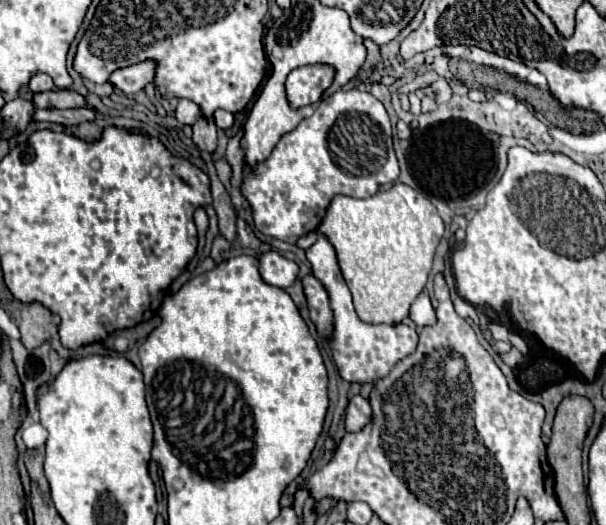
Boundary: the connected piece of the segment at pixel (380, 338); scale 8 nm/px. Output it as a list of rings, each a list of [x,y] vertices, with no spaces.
[[[318,231],[316,243],[306,249],[306,259],[312,263],[314,277],[322,281],[322,285],[326,287],[326,291],[330,295],[330,307],[334,313],[334,333],[330,339],[330,349],[332,349],[334,361],[338,365],[340,377],[350,383],[352,381],[368,383],[368,381],[378,381],[380,377],[386,377],[400,359],[404,359],[406,355],[410,355],[416,349],[416,345],[418,345],[416,331],[404,323],[396,323],[396,325],[364,323],[356,315],[350,289],[338,267],[336,251],[330,245],[330,241],[326,239],[326,235],[322,235],[320,231]]]

